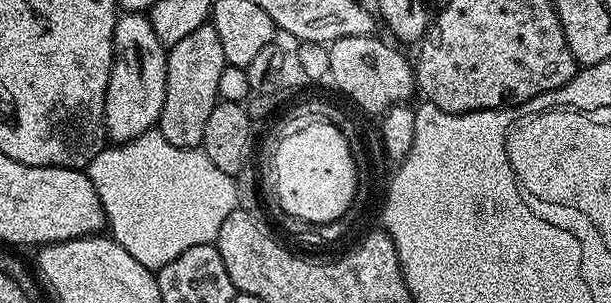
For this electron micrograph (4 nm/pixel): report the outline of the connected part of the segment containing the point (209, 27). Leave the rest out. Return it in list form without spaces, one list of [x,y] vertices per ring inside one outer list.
[[[209,21],[200,25],[200,29],[188,33],[184,41],[169,48],[166,56],[164,109],[156,124],[156,129],[162,134],[164,141],[168,141],[168,145],[201,148],[208,113],[212,113],[214,106],[220,102],[220,73],[224,73],[227,65],[224,48],[220,46],[220,37],[214,24]]]

